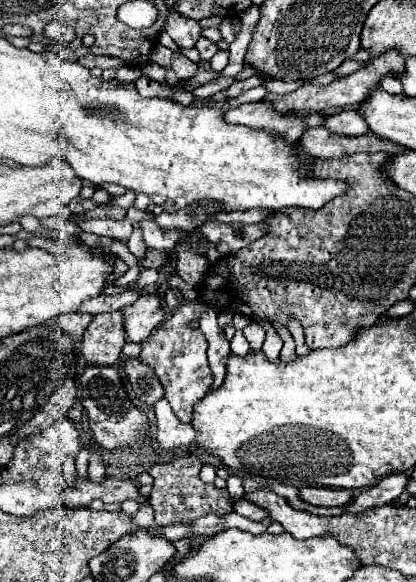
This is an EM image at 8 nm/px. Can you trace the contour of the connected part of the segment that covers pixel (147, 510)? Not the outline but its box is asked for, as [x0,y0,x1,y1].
[134,502,155,528]

